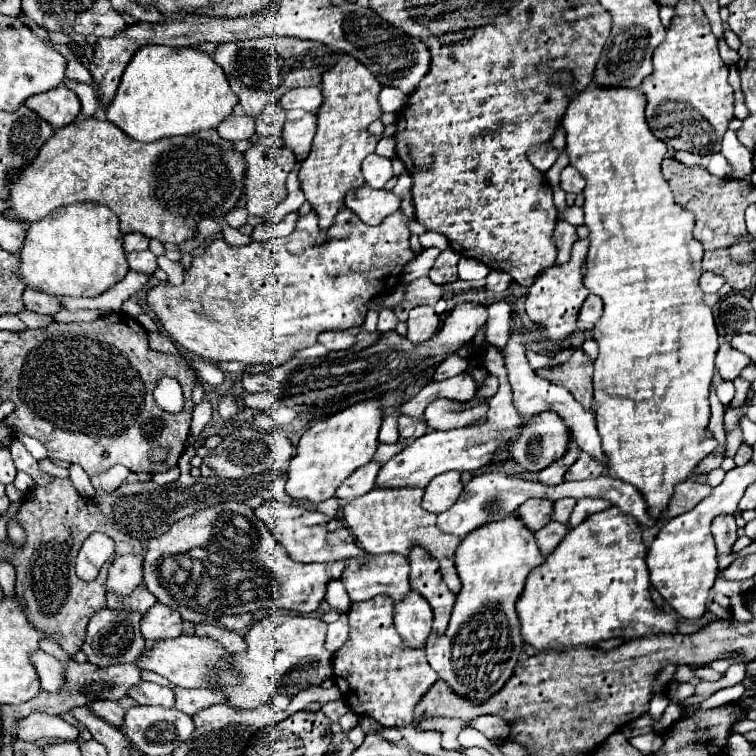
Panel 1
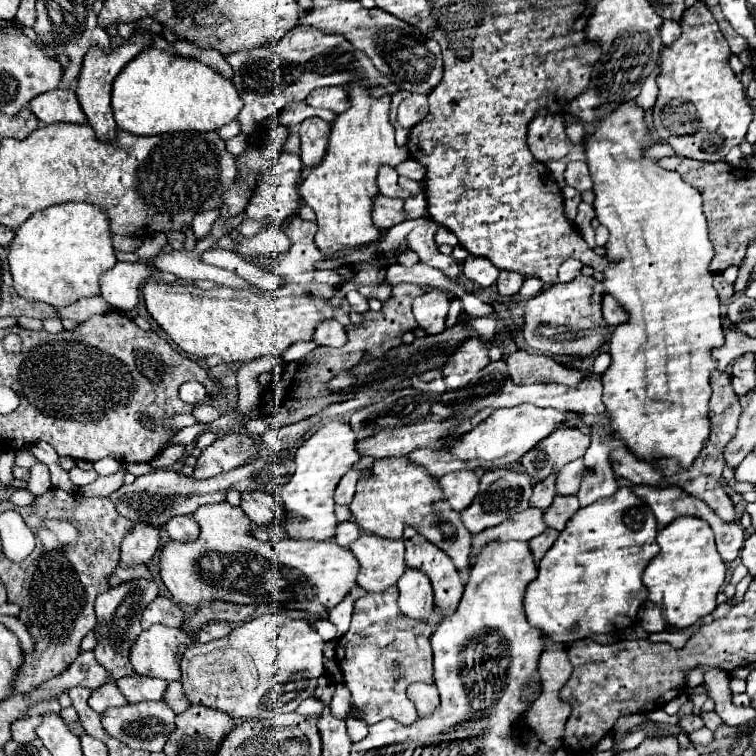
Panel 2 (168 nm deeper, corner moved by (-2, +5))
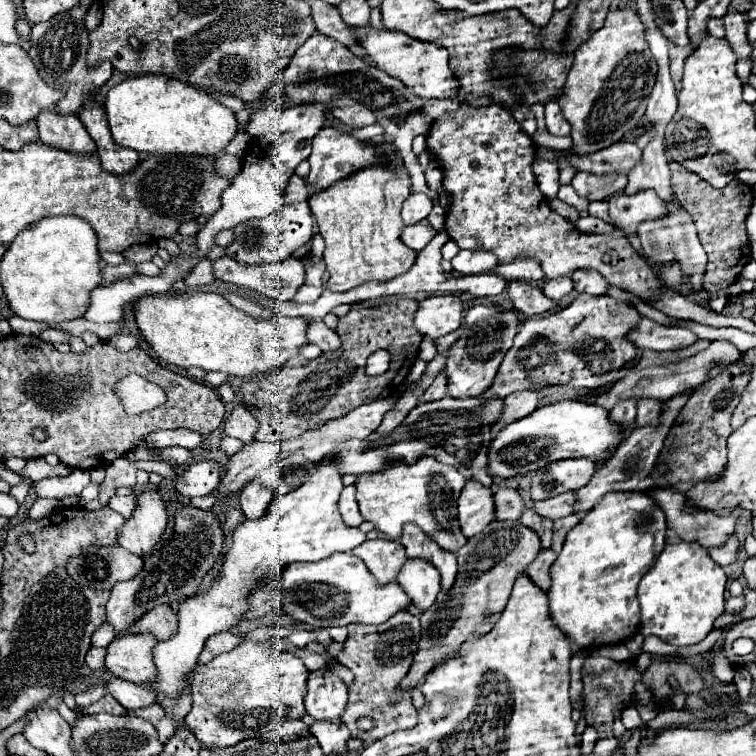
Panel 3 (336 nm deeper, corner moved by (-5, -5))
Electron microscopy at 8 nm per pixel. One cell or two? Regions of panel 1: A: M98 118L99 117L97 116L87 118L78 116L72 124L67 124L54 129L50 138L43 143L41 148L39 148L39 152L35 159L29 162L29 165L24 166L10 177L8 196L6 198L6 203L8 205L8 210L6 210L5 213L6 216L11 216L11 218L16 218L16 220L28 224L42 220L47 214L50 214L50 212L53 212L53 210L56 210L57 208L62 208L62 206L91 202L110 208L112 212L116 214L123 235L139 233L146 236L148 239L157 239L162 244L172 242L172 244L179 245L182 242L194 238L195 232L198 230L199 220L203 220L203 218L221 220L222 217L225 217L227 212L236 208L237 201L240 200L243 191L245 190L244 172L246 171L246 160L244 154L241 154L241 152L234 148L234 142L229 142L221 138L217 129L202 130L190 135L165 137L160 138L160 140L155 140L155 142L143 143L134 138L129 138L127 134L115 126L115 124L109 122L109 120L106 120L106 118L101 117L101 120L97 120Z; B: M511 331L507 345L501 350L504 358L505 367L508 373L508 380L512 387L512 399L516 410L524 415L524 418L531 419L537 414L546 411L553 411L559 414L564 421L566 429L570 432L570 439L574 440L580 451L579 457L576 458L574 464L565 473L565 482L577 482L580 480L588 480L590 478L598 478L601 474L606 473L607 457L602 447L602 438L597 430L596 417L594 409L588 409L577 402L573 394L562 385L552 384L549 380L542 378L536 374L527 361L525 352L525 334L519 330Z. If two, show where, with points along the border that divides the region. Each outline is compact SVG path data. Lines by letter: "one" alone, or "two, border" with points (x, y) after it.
A: one
B: two, border (580, 451), (584, 451), (594, 460), (605, 465)

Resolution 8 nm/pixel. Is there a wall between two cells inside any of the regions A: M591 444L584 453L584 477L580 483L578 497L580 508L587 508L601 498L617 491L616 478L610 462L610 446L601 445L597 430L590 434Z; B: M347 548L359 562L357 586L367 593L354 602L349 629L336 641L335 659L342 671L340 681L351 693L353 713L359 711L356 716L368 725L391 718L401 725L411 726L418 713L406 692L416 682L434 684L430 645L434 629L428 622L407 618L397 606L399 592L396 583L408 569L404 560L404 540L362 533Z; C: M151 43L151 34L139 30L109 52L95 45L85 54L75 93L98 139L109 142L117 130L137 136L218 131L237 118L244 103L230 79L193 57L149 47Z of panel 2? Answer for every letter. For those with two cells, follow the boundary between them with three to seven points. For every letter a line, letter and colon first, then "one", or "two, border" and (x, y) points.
A: one
B: two, border (395, 586), (389, 586), (379, 592), (367, 593)
C: two, border (149, 47), (141, 50), (114, 78), (110, 93), (110, 106), (114, 123), (118, 129)

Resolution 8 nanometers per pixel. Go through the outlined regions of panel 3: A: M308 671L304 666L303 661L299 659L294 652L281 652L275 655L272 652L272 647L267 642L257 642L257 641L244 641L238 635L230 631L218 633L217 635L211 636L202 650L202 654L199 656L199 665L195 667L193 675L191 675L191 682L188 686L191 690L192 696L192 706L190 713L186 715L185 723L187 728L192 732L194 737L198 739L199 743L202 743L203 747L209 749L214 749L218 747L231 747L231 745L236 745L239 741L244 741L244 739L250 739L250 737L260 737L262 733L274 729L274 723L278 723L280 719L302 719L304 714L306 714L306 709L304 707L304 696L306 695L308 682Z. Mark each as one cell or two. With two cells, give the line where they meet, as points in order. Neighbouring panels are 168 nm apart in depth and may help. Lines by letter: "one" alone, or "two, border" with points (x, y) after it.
A: two, border (243, 640), (235, 647), (216, 654), (207, 662), (199, 664)

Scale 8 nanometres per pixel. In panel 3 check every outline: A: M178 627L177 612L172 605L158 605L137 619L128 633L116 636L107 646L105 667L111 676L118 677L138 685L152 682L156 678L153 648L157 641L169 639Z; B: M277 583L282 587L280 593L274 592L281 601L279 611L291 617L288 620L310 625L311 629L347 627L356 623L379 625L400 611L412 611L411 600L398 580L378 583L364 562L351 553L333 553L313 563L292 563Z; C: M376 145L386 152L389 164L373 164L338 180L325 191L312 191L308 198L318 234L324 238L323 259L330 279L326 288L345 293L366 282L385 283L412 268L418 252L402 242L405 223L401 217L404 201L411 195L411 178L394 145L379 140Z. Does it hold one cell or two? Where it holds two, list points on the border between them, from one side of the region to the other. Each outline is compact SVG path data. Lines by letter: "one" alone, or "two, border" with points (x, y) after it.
A: two, border (128, 633), (149, 633), (157, 640)
B: one
C: one

